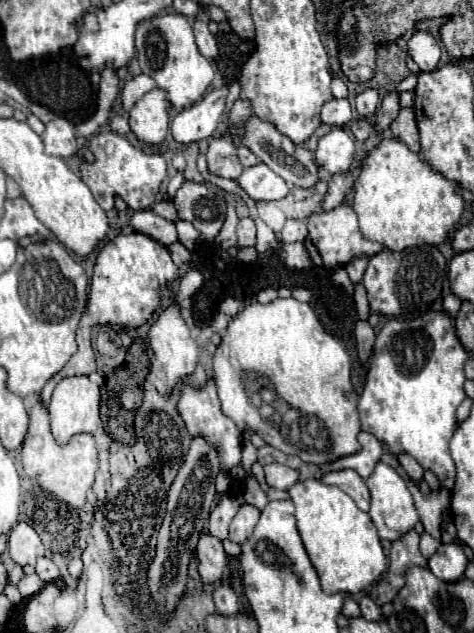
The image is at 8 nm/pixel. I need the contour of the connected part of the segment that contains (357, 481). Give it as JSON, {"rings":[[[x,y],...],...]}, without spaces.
{"rings":[[[343,469],[343,471],[331,471],[331,473],[325,473],[321,477],[323,483],[327,485],[335,485],[339,487],[341,491],[345,491],[361,511],[369,511],[369,503],[371,503],[371,493],[365,485],[365,481],[351,469]]]}

